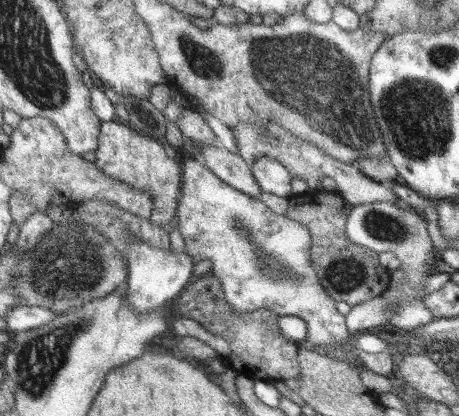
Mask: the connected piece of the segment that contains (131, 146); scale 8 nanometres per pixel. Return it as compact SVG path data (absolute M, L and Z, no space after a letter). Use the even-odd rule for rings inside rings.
M102 122L101 125L101 141L99 142L98 149L91 153L94 165L102 169L107 176L112 179L123 182L127 185L133 186L140 191L146 191L154 197L154 211L150 215L151 222L156 225L163 223L171 223L175 217L175 207L177 206L177 197L179 197L179 183L182 183L181 165L175 161L175 158L167 157L165 149L160 141L155 141L155 138L147 137L147 134L137 133L137 129L129 129L129 126L119 124L116 122Z

